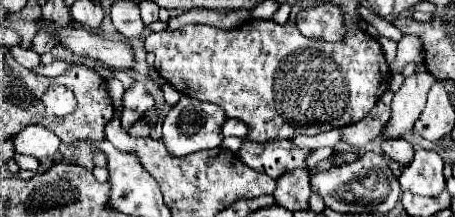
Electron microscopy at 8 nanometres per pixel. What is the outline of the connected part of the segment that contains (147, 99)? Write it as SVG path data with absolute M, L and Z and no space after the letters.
M135 82L129 90L125 90L123 104L127 108L135 110L139 116L143 116L147 110L151 110L155 106L155 100L153 100L153 96L147 92L147 88L141 82Z

